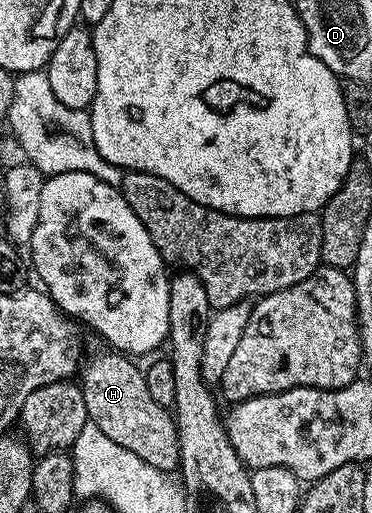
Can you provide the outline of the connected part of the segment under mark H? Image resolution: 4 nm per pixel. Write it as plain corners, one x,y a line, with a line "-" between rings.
108,354
112,355
96,355
82,367
82,386
89,420
98,425
98,429
102,429
102,433
106,433
110,441
142,457
146,465
154,465
160,471
175,472
180,462
180,443
176,439
175,418
170,414
169,408
158,405
158,401
150,397
143,370
139,366
136,368
124,356
127,354

